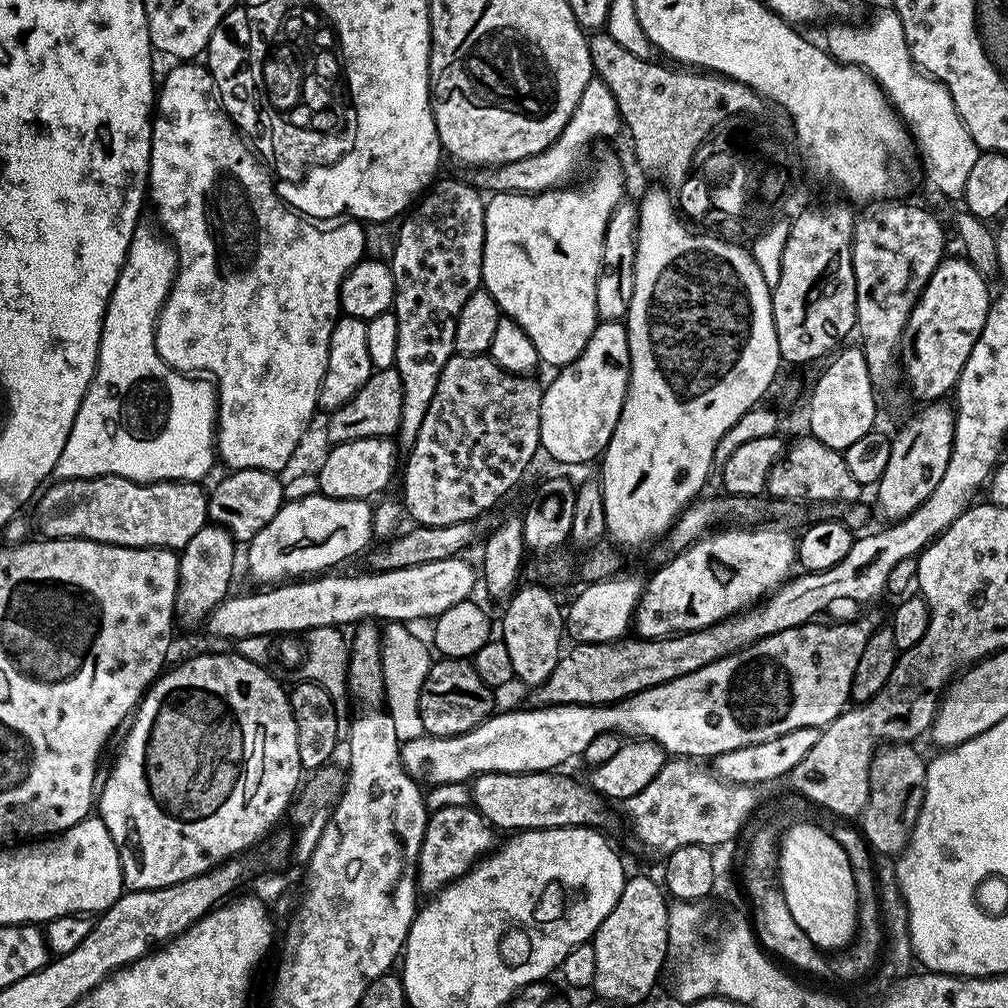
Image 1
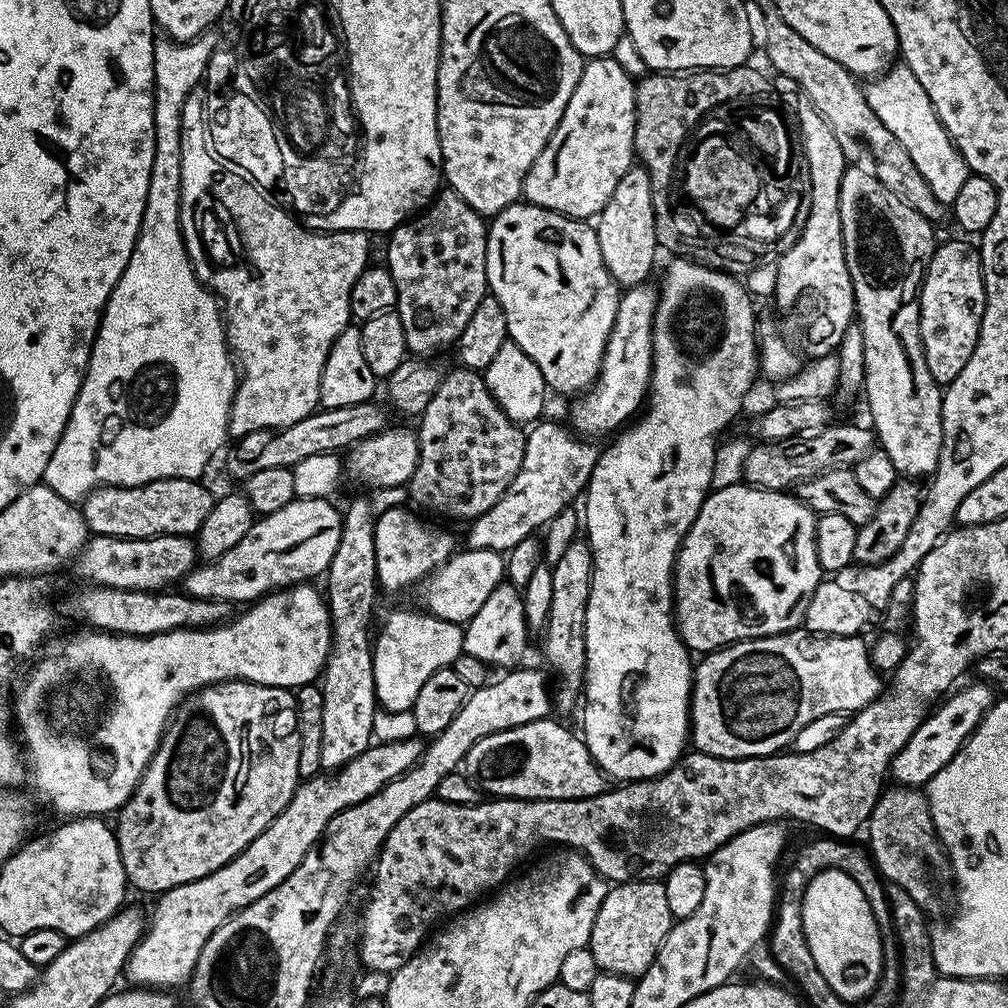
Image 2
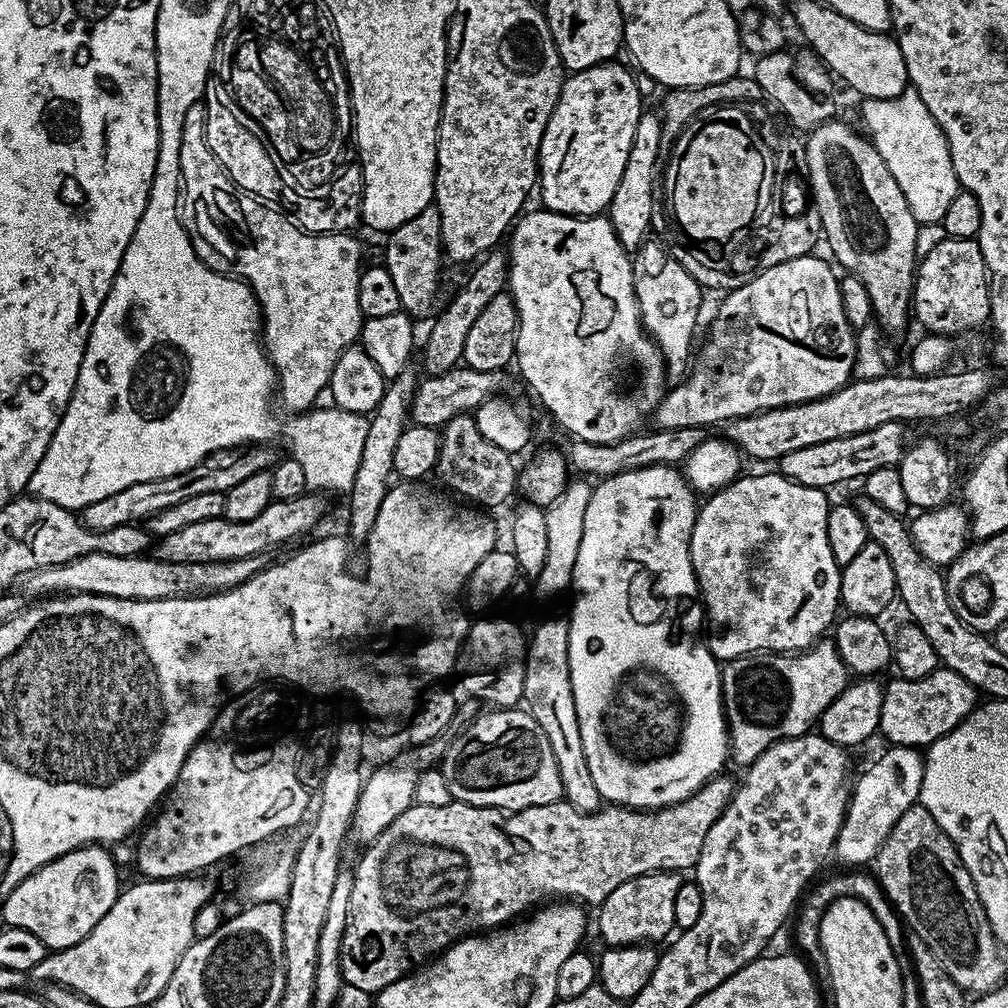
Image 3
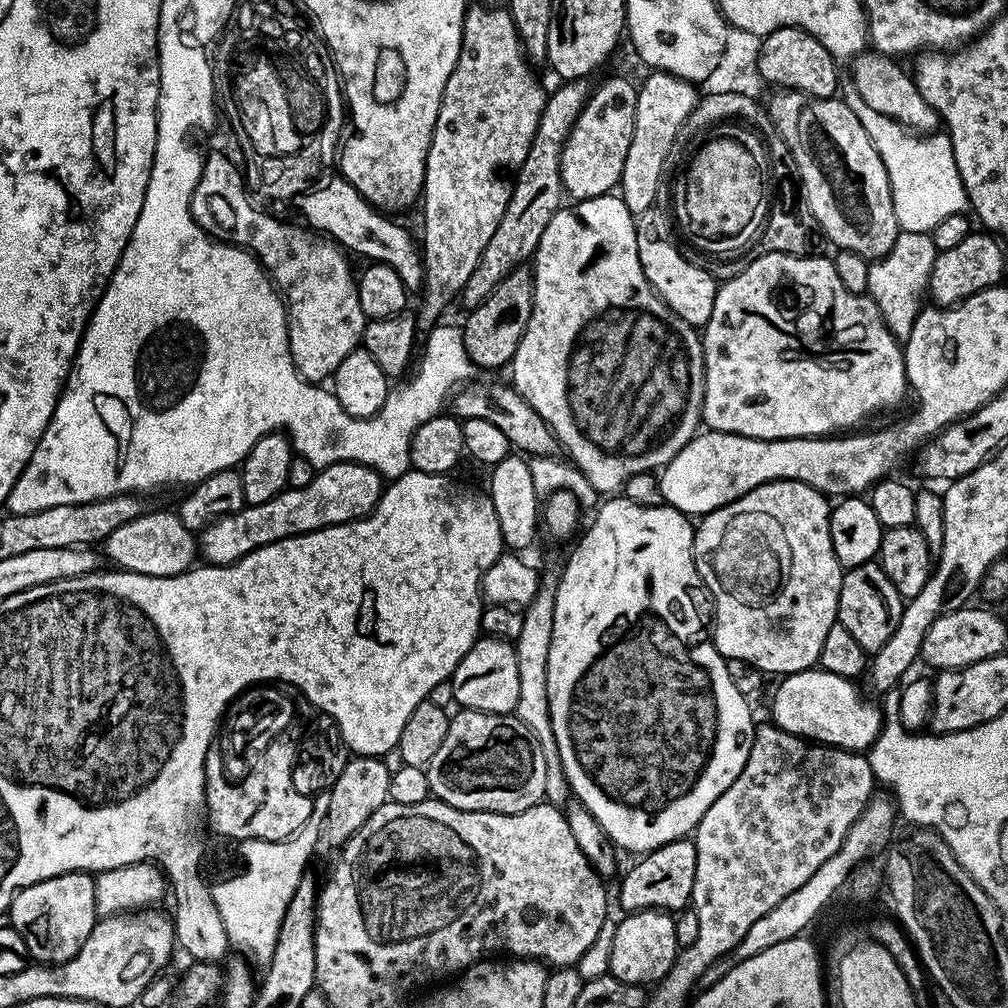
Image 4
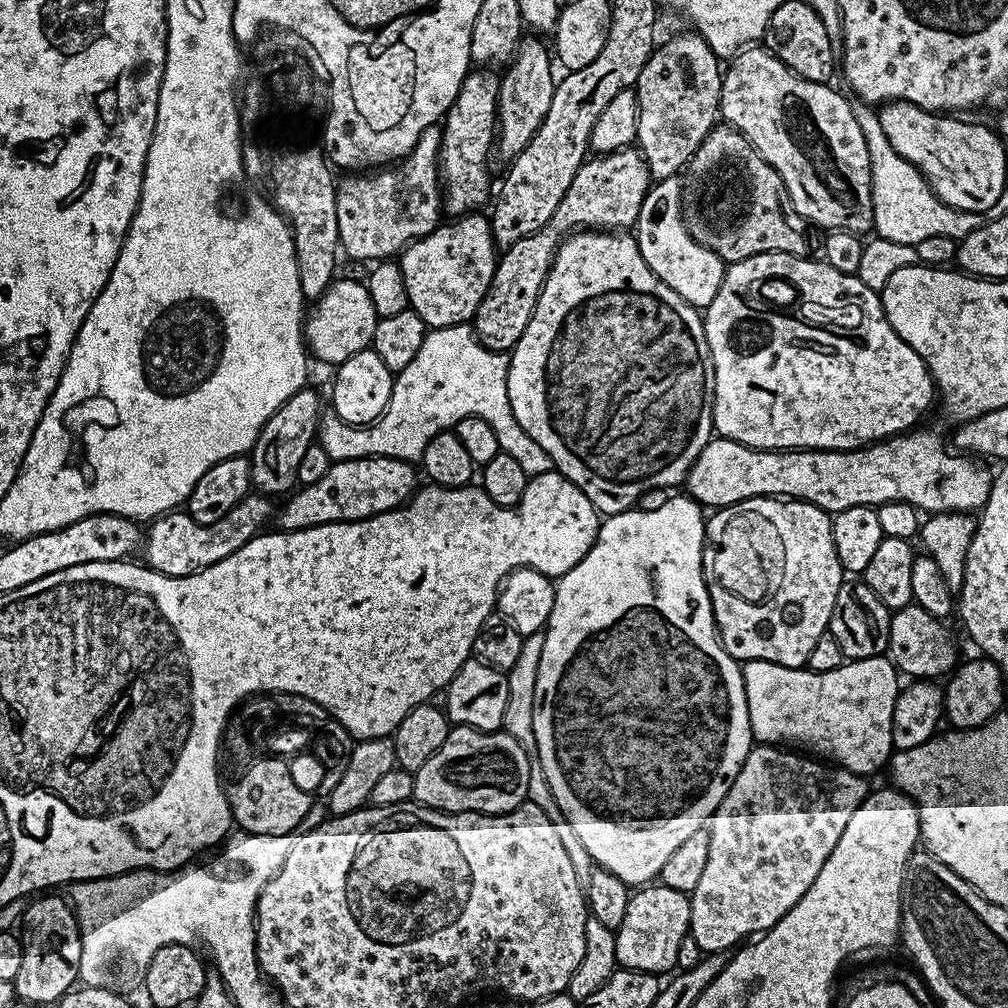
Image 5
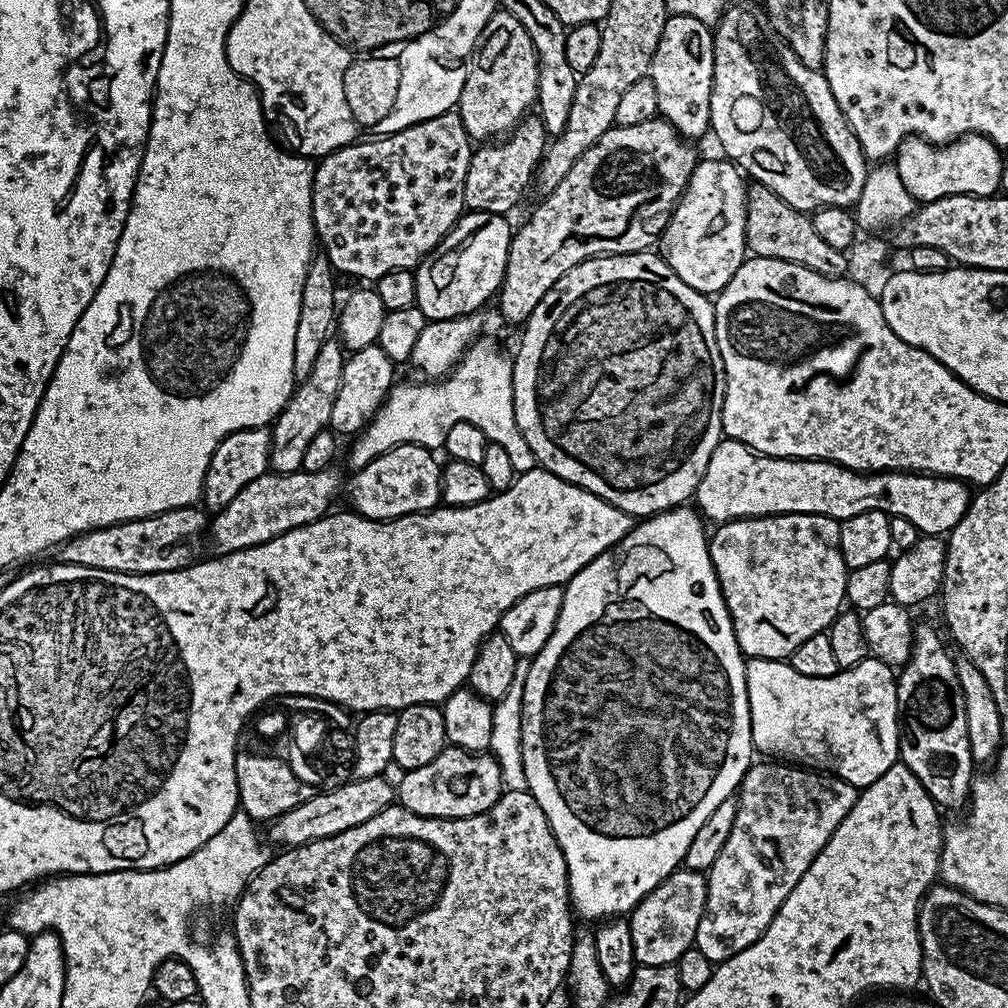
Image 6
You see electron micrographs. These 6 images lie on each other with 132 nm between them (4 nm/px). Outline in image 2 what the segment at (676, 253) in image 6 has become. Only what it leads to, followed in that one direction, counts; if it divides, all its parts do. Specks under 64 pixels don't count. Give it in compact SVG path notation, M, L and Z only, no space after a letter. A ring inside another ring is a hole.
M652 282L629 288L621 295L600 373L583 394L573 399L571 427L581 437L597 438L614 428L621 429L641 411L652 382L652 323L657 299L658 288Z

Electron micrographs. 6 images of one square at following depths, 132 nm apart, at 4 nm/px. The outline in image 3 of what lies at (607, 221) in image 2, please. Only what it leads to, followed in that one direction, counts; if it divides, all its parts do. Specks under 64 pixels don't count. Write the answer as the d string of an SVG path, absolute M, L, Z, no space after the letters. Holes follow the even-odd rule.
M648 110L641 111L638 126L634 130L634 142L630 146L630 158L626 158L626 170L622 170L622 178L618 182L618 190L614 190L614 198L608 204L606 215L614 226L618 242L629 250L639 249L640 245L649 239L648 227L652 224L652 211L658 208L658 168L656 163L662 157L662 134L664 126L659 115Z

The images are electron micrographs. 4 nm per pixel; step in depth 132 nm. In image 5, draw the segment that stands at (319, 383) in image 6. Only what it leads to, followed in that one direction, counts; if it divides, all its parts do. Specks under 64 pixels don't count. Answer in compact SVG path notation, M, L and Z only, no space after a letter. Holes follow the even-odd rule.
M312 386L300 388L282 402L279 410L262 426L250 453L252 488L257 493L276 498L279 492L288 494L297 487L298 462L314 443L315 436L312 435L319 424L320 396Z

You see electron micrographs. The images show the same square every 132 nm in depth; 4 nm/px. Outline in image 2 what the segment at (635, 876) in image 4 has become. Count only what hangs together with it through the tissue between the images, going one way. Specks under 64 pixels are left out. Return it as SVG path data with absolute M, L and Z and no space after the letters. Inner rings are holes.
M663 879L625 880L609 887L586 946L594 954L599 971L638 978L654 962L673 923Z

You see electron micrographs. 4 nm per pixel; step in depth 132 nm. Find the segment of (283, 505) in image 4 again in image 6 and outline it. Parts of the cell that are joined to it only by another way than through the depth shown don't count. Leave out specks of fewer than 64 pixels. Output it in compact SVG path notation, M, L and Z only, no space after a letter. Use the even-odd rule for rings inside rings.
M399 444L386 454L366 462L366 466L355 469L346 480L346 496L352 499L351 511L371 520L397 520L399 516L409 516L415 512L429 512L441 503L440 474L441 461L436 461L437 453L421 444Z

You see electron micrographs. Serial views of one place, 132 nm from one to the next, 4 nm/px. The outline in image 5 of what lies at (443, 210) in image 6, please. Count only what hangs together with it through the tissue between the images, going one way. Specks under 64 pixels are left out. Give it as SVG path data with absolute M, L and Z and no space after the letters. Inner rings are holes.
M436 126L422 130L415 148L399 166L348 174L337 183L338 238L343 255L345 252L352 260L367 262L386 260L438 227L442 220L442 184L438 179L441 135Z

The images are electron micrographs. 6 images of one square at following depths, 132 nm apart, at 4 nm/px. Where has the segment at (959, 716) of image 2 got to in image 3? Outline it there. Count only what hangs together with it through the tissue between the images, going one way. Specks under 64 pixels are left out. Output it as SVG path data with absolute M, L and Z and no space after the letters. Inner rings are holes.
M903 742L897 745L897 748L886 749L857 780L855 777L851 785L848 810L844 813L834 849L835 859L852 864L848 866L871 865L882 842L886 842L890 830L894 830L894 822L920 799L925 753L919 747Z

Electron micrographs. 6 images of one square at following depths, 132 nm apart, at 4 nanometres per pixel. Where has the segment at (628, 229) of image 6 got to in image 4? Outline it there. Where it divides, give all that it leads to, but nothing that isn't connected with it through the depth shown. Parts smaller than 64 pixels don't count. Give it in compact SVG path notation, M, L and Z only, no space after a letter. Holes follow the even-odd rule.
M527 267L514 269L477 308L467 313L468 321L462 324L464 345L468 357L477 369L500 368L511 365L514 354L518 350L518 342L530 322L532 313L532 273Z

